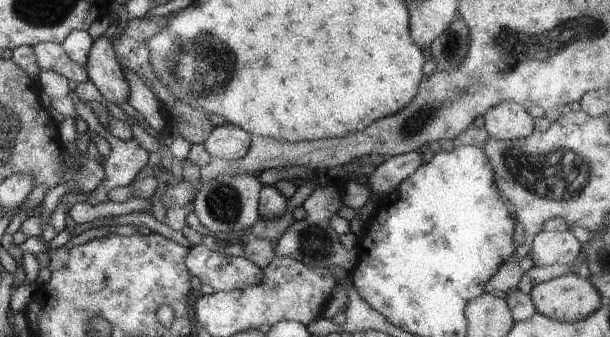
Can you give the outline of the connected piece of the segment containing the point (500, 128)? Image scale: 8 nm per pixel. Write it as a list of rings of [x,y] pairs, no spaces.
[[[502,100],[482,114],[484,130],[490,137],[511,141],[533,131],[532,117],[521,104]]]

